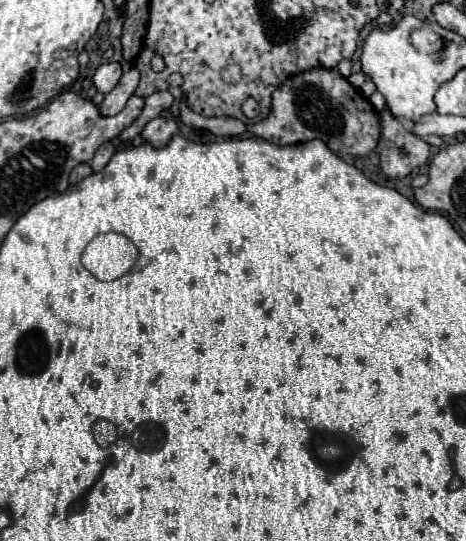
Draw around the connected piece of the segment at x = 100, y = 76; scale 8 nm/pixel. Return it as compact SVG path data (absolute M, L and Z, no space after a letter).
M105 63L95 71L93 85L97 87L99 93L109 93L121 79L121 65L119 63Z

